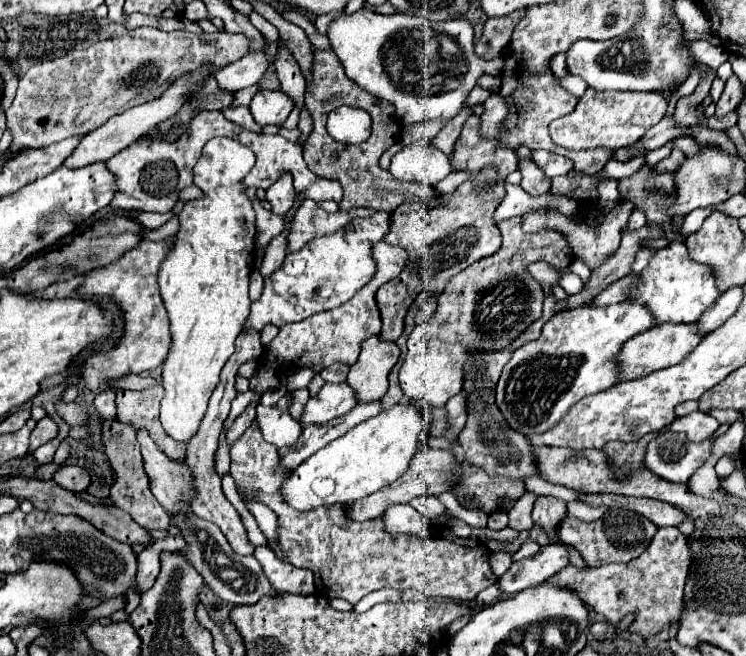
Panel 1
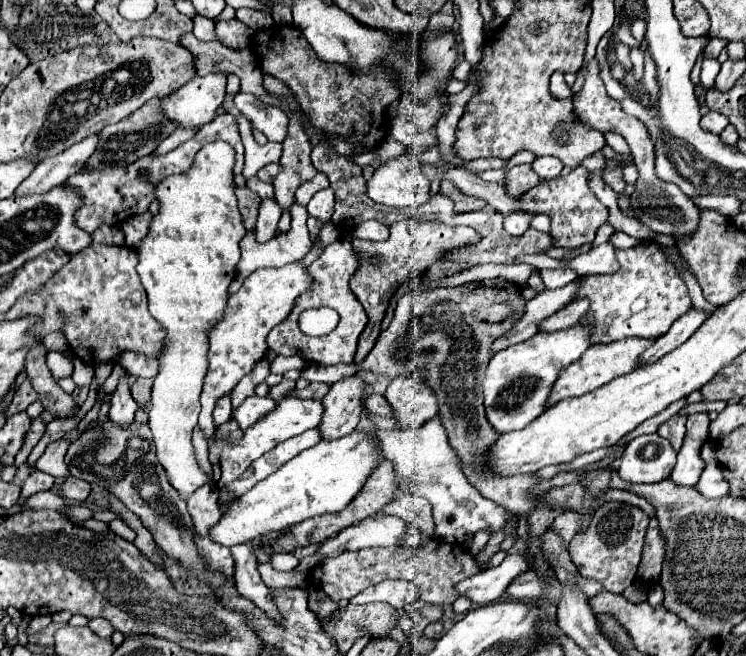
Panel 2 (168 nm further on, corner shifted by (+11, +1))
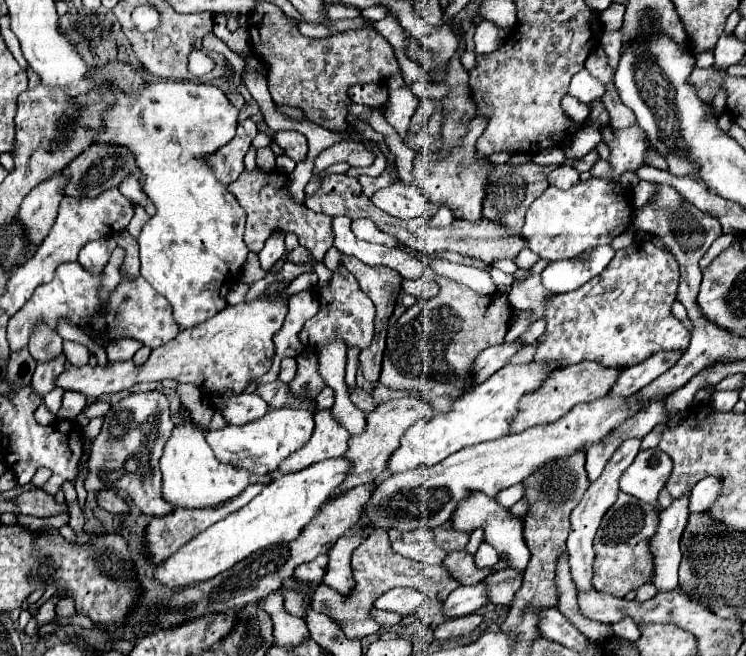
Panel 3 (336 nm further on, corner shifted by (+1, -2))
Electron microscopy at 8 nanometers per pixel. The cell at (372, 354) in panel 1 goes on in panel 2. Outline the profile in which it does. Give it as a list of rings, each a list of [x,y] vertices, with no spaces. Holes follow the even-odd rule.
[[[350,374],[340,382],[332,384],[330,392],[324,396],[324,418],[320,428],[324,430],[322,440],[334,440],[350,434],[362,414],[362,398],[368,384],[358,376]]]

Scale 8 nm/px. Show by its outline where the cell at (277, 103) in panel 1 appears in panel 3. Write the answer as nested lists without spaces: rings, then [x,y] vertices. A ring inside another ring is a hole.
[[[278,131],[274,135],[274,141],[284,149],[284,153],[300,163],[306,159],[306,153],[308,153],[308,143],[306,143],[306,137],[302,133],[296,133],[296,131]]]

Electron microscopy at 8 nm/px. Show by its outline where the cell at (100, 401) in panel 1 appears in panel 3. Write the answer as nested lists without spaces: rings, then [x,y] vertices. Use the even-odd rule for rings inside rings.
[[[120,337],[110,341],[110,345],[106,347],[106,355],[108,361],[128,361],[134,357],[134,353],[140,349],[140,341],[138,339],[130,339],[130,337]]]

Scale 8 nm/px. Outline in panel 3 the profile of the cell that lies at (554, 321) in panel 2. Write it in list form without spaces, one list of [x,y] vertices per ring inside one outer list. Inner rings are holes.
[[[538,341],[536,343],[532,343],[532,345],[528,345],[528,347],[524,347],[524,349],[520,349],[512,359],[510,359],[510,363],[526,363],[526,361],[532,361],[532,355],[534,355],[534,349],[538,347]]]

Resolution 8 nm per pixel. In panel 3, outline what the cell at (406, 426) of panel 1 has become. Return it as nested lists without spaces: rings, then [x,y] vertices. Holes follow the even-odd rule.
[[[338,457],[332,461],[320,461],[318,465],[310,465],[310,469],[302,469],[298,473],[288,473],[286,477],[274,479],[248,505],[230,513],[228,517],[214,523],[206,531],[198,533],[198,537],[190,539],[172,557],[162,561],[154,569],[154,579],[168,589],[188,587],[216,577],[218,573],[230,569],[232,565],[246,559],[258,549],[282,541],[292,541],[314,519],[318,509],[322,509],[330,493],[338,485],[342,485],[348,471],[350,461]]]

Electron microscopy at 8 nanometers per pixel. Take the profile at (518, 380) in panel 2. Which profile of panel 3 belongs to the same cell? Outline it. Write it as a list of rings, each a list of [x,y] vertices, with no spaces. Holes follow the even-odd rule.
[[[522,363],[522,365],[506,365],[496,371],[488,381],[474,385],[466,393],[462,393],[446,413],[434,413],[426,421],[418,421],[412,425],[400,439],[400,447],[390,455],[386,469],[390,473],[402,473],[408,469],[416,469],[422,465],[434,465],[462,447],[476,445],[482,441],[492,441],[508,435],[510,421],[514,411],[518,411],[518,401],[530,389],[536,389],[548,375],[550,367],[538,363]]]

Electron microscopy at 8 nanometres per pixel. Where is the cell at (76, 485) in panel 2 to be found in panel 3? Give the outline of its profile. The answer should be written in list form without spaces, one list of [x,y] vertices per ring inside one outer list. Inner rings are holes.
[[[102,489],[98,495],[98,505],[104,507],[106,511],[114,513],[114,515],[128,515],[130,513],[130,505],[126,503],[126,499],[122,499],[116,491],[112,489]]]

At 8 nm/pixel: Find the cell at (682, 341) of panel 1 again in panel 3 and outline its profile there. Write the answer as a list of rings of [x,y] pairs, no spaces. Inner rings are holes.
[[[582,361],[578,365],[570,365],[570,369],[560,369],[560,371],[552,371],[548,375],[548,379],[534,389],[532,393],[526,393],[520,403],[518,403],[518,413],[512,419],[510,425],[510,433],[520,433],[528,427],[536,427],[536,425],[548,425],[558,421],[560,417],[564,417],[574,405],[578,403],[590,403],[596,401],[600,397],[604,397],[610,387],[614,385],[616,377],[622,373],[622,369],[602,369],[602,365],[594,365],[594,361]]]

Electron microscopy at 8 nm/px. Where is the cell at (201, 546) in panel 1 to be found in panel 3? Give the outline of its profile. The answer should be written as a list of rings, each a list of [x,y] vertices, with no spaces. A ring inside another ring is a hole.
[[[154,389],[144,393],[130,393],[128,397],[114,403],[104,417],[104,427],[100,435],[92,441],[86,489],[122,489],[132,497],[132,503],[148,517],[150,513],[166,513],[166,509],[174,509],[166,505],[162,497],[158,497],[158,489],[162,485],[158,461],[162,457],[166,441],[172,435],[172,429],[174,421],[170,419],[170,403],[162,391]]]

